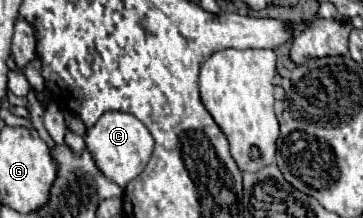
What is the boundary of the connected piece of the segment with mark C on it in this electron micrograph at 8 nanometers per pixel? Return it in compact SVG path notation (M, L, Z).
M110 111L104 113L98 119L98 123L86 131L86 147L90 149L98 169L124 189L134 177L138 177L144 171L146 163L150 161L154 151L154 137L146 129L146 125L138 121L132 113Z

